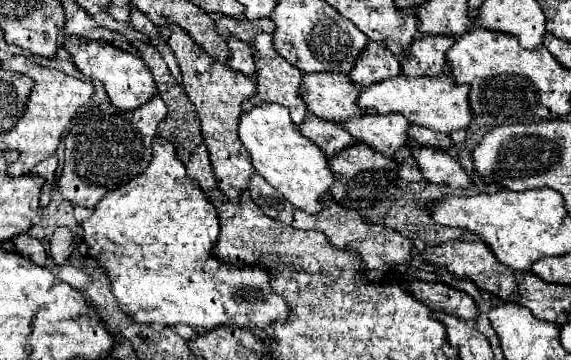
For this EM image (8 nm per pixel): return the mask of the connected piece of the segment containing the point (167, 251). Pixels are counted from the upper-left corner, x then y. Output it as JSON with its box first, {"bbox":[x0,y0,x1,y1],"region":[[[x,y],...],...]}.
{"bbox":[81,136,291,332],"region":[[[155,136],[153,148],[155,154],[147,172],[135,176],[135,180],[119,186],[117,190],[111,190],[95,206],[93,216],[81,224],[83,242],[89,246],[87,254],[97,258],[97,262],[109,270],[113,294],[123,312],[137,322],[159,322],[165,326],[189,324],[193,328],[203,328],[203,332],[219,326],[257,328],[271,326],[273,322],[287,322],[291,316],[291,306],[271,288],[271,272],[267,272],[267,268],[259,264],[233,266],[211,254],[219,238],[217,210],[199,188],[197,180],[187,178],[185,164],[179,160],[173,142]]]}

